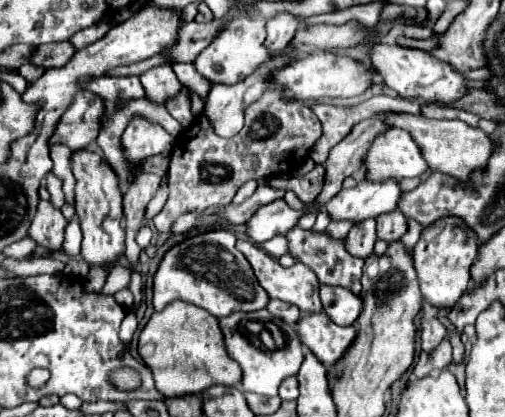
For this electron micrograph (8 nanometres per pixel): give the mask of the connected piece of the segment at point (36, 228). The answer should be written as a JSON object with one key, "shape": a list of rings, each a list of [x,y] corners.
{"shape":[[[40,200],[38,204],[38,214],[28,228],[28,236],[36,240],[38,246],[42,246],[46,252],[58,252],[64,242],[64,228],[66,228],[66,218],[58,208],[54,208],[50,202]]]}

